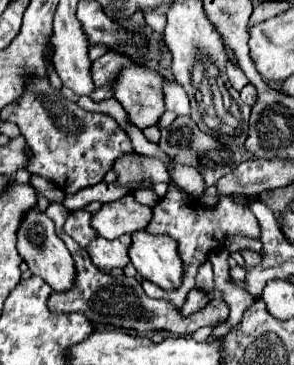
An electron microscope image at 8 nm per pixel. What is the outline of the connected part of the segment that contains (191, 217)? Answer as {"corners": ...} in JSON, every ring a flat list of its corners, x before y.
{"corners":[[172,179,168,183,166,197,162,197,160,203,154,207,154,221,150,221,146,231,164,233,164,235,174,237,178,241,178,251,180,251,180,257,184,259,184,265,186,265,186,283,182,285,182,289,178,289,178,293,166,293,166,291,158,289,155,284,152,284,147,279,143,279,142,282,142,288,146,291,148,297,168,301,176,309,180,309,184,305,188,291,194,289,198,267,208,259,212,247,222,247,226,237,232,239,234,235,244,235,244,237,250,237,250,239,260,239,260,223,250,213,250,209,246,205,240,207,240,203,236,203,232,195,230,197,222,197,218,207,208,211,208,209,204,209,204,205,196,203,184,189,180,189]]}

